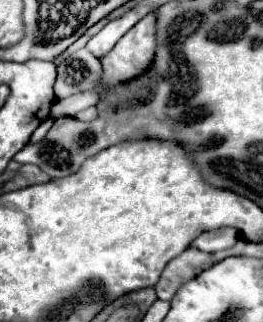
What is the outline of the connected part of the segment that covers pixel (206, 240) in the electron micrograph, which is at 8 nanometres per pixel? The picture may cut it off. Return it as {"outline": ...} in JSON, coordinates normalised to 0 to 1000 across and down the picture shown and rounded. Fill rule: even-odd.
{"outline":[[[840,705],[840,711],[810,711],[810,717],[764,724],[726,755],[726,767],[757,773],[757,780],[779,780],[779,786],[825,786],[825,780],[848,780],[863,767],[886,767],[901,755],[901,736],[909,736],[909,724],[894,711]]]}

